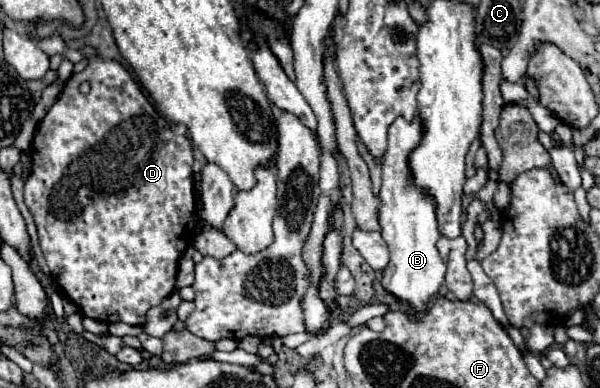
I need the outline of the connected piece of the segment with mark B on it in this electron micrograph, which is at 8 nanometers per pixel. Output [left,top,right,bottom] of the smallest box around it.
[380,115,446,313]

